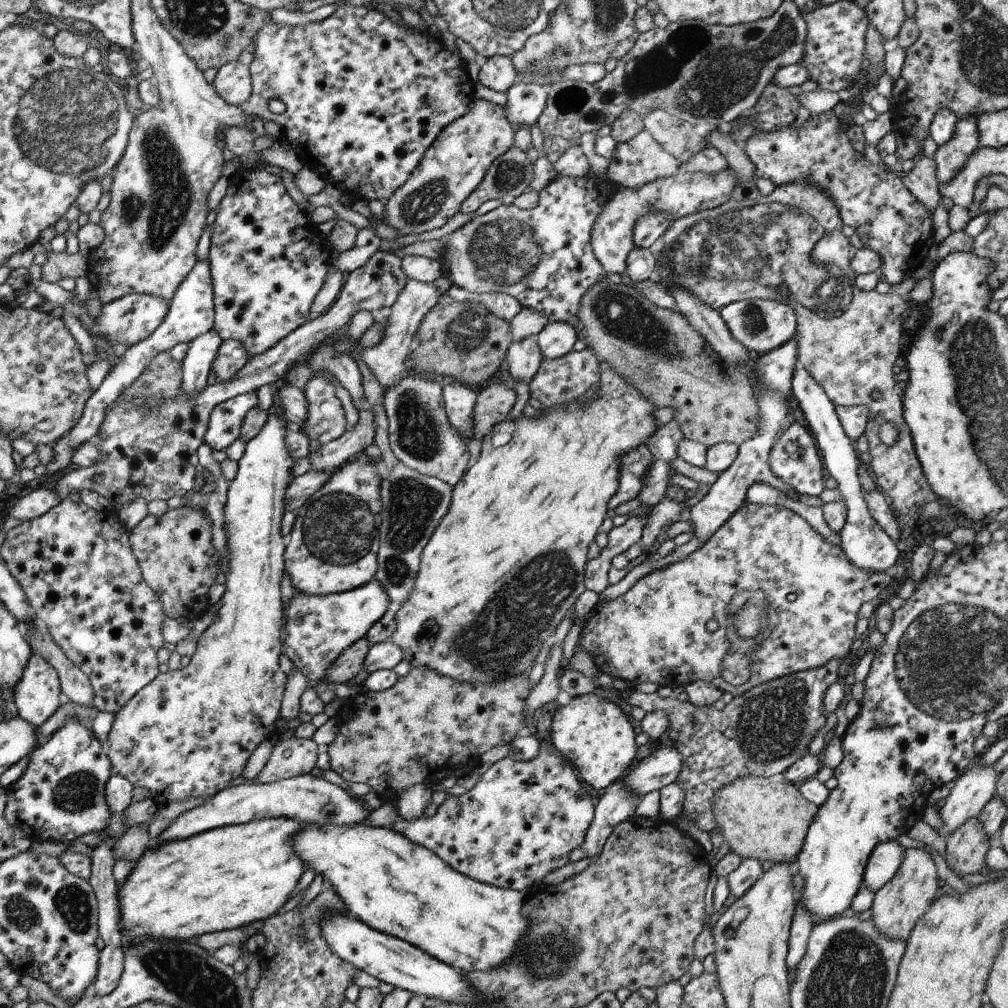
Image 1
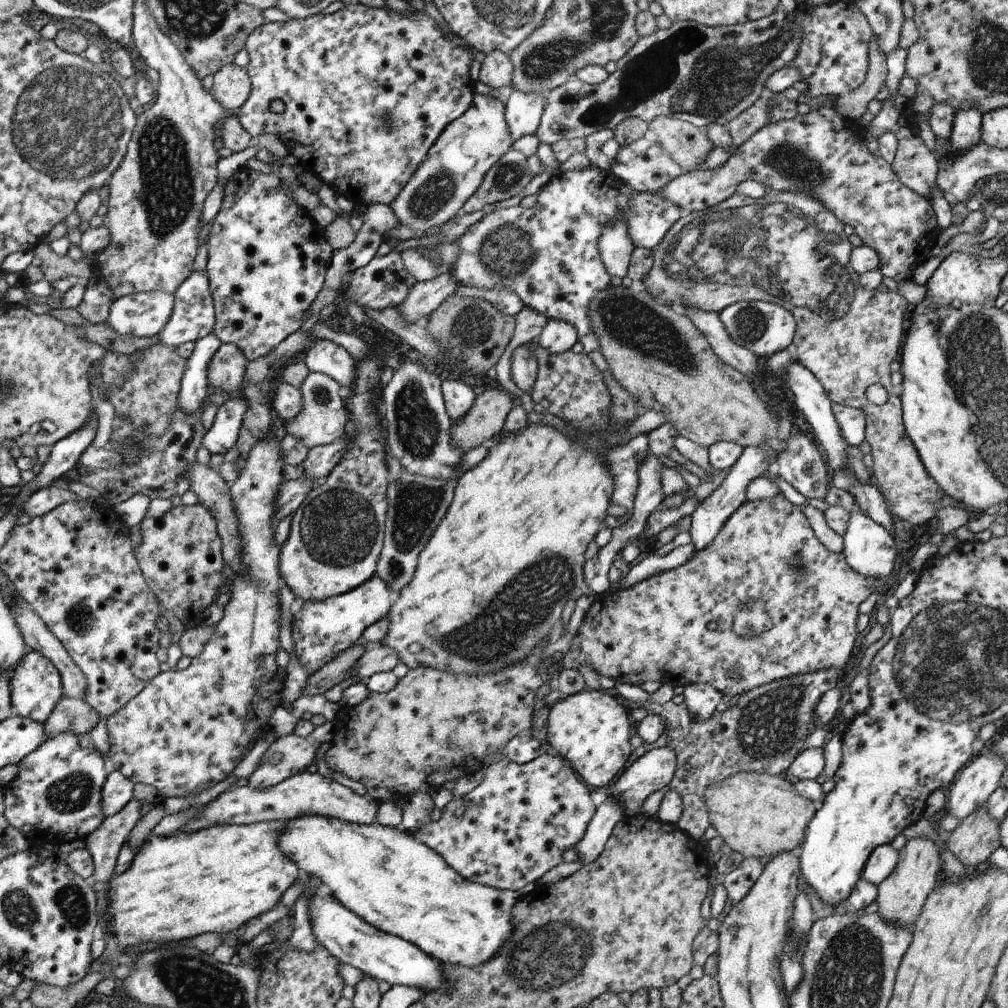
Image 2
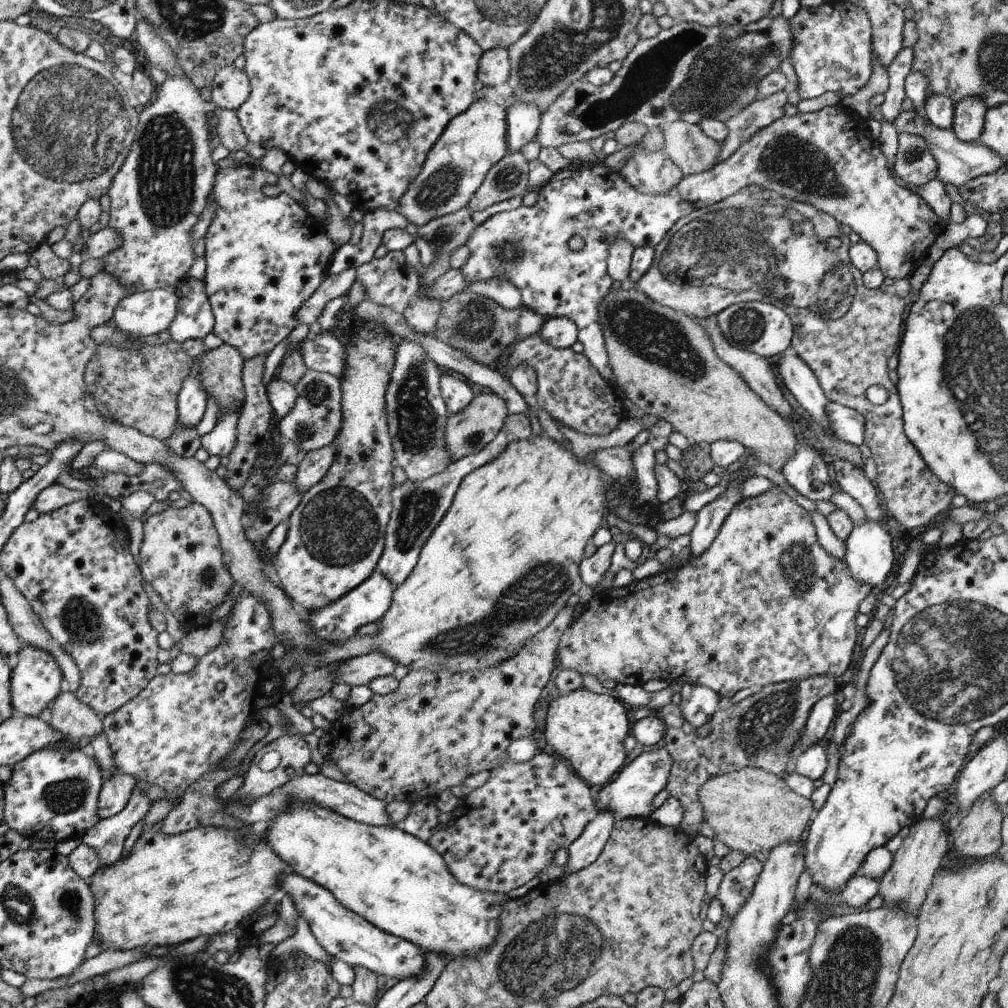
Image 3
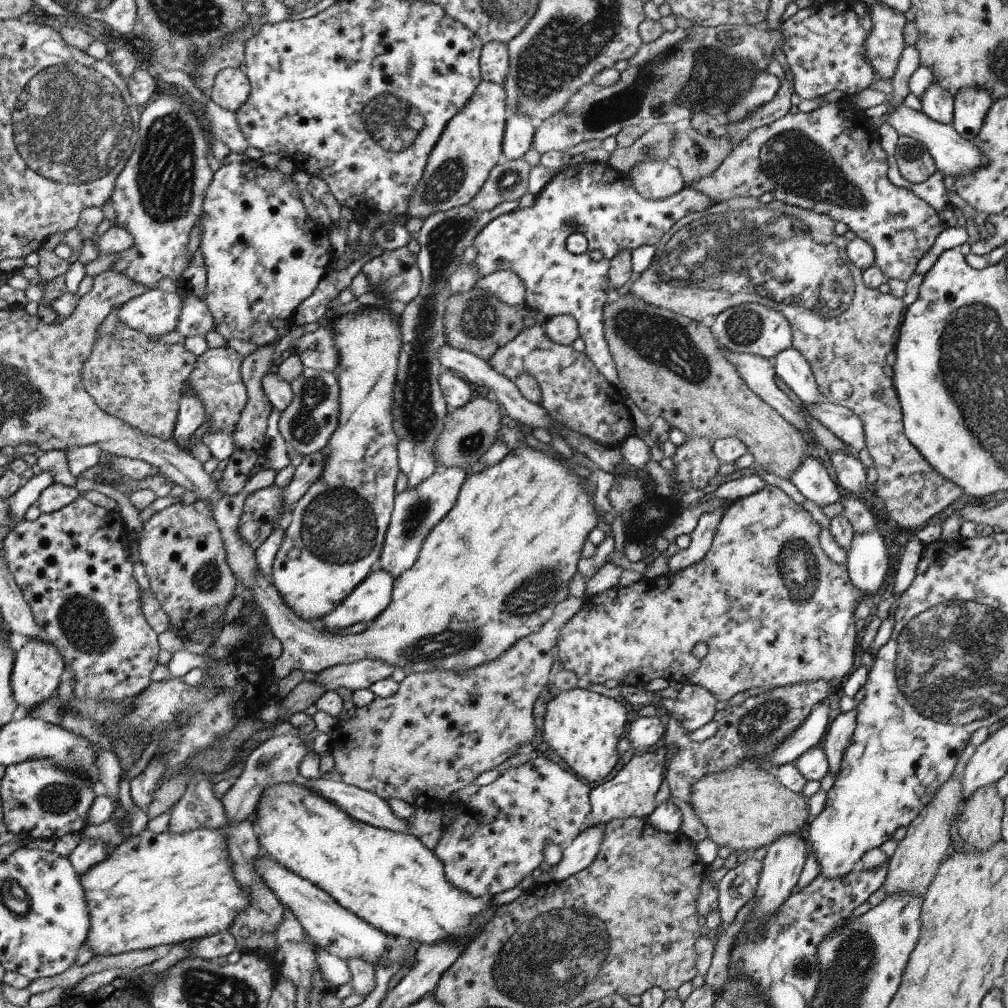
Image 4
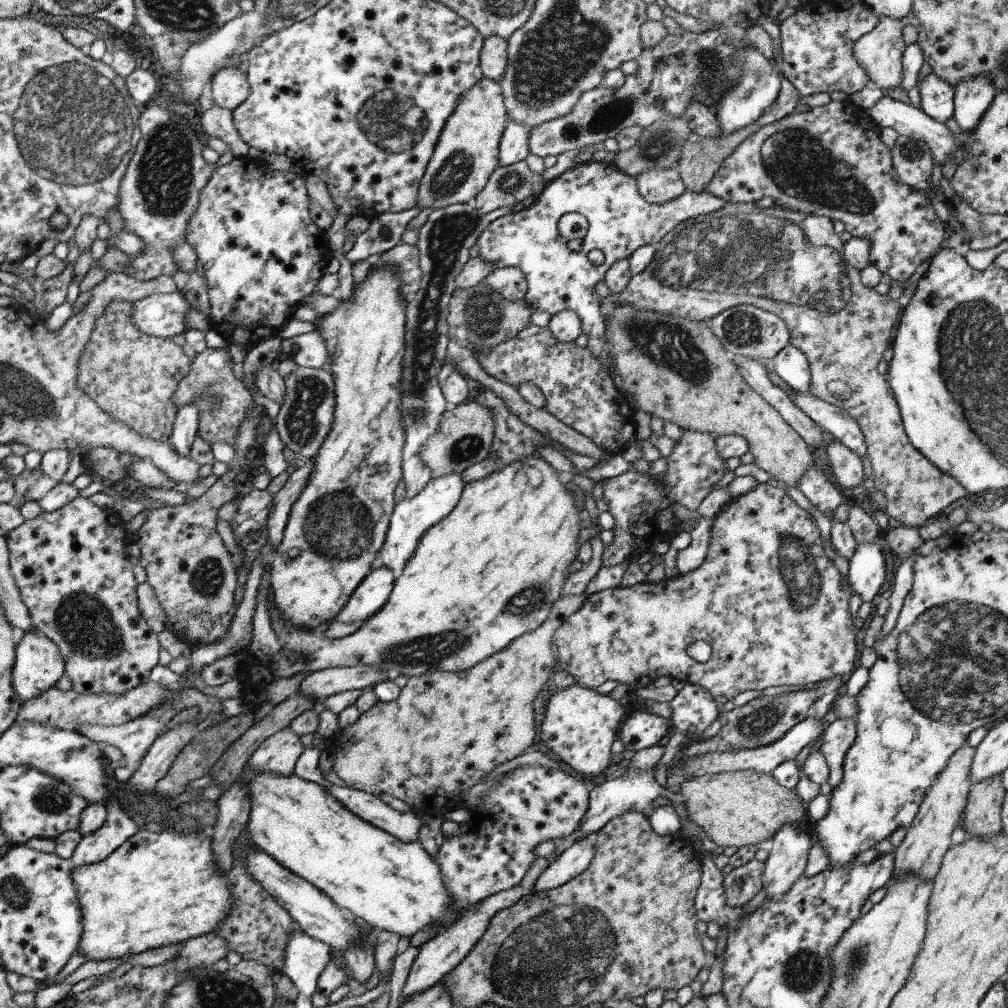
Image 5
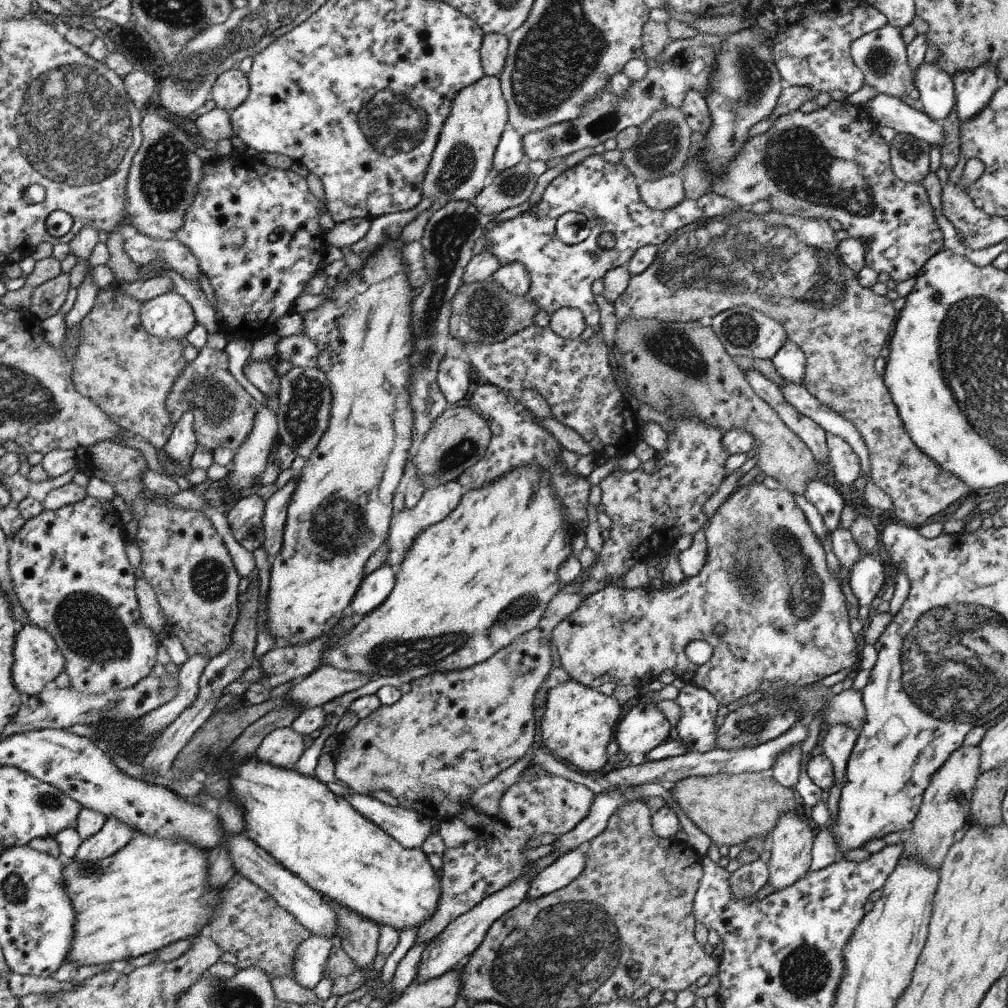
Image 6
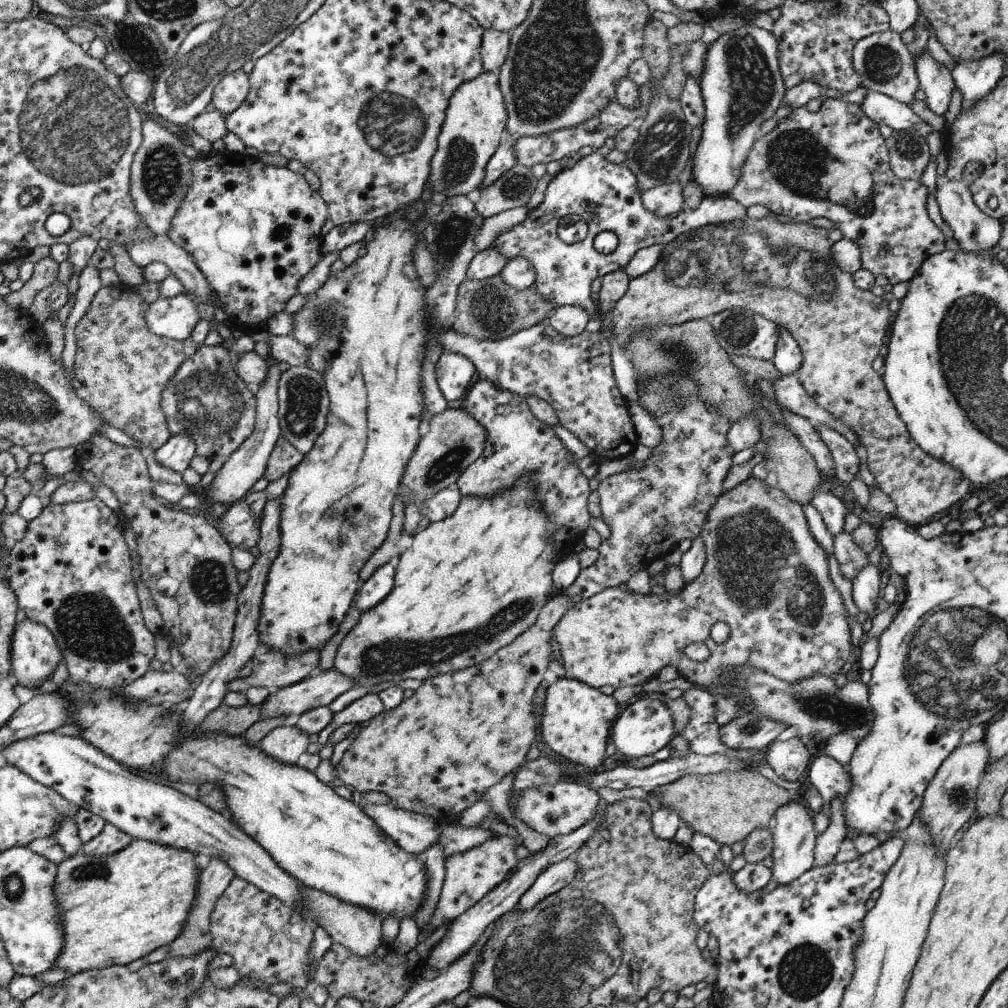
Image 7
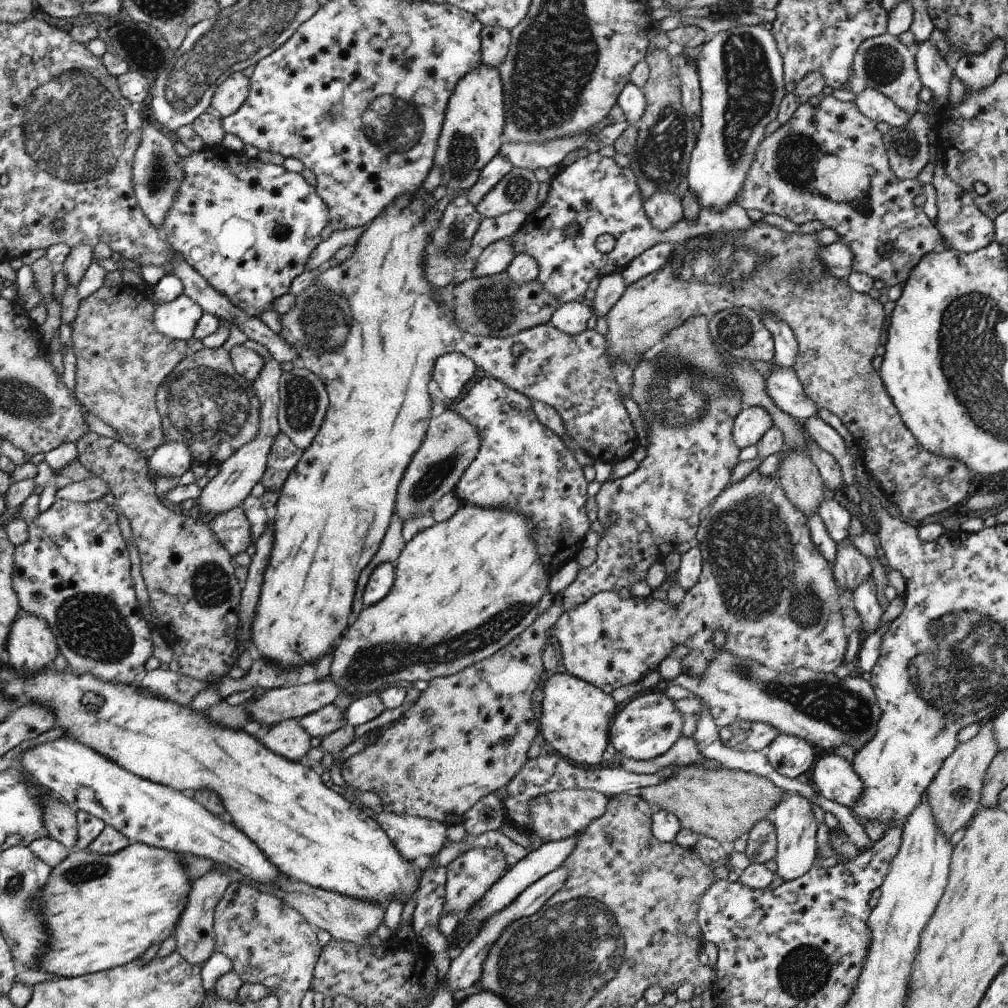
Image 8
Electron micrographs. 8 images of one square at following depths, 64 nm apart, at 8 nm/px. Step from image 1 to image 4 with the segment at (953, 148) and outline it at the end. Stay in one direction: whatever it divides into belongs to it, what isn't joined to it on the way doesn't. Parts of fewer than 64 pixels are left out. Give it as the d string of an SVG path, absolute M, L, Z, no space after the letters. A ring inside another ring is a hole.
M974 86L968 90L958 90L954 98L952 128L968 141L978 138L986 114L993 106L992 96L988 90Z

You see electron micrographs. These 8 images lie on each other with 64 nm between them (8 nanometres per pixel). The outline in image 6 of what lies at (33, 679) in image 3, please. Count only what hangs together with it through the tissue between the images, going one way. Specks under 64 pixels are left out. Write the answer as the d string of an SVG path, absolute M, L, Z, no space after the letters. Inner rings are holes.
M30 622L24 623L20 630L15 644L15 685L19 687L26 696L39 693L44 685L51 680L55 680L66 669L66 659L55 638L44 630L43 627L36 626Z

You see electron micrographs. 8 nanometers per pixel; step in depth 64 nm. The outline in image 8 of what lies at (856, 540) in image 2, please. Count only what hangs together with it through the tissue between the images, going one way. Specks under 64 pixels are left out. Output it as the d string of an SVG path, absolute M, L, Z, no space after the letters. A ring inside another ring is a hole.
M872 576L854 590L850 604L860 614L860 620L862 620L861 632L870 635L879 630L883 613L880 604L878 604L876 582L874 582Z

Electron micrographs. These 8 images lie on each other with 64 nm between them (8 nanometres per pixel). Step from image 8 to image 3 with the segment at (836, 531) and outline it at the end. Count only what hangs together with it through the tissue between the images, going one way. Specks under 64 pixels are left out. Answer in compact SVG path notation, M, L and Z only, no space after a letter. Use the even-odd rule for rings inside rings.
M815 442L796 446L796 454L786 460L781 472L792 488L811 501L828 501L835 492Z

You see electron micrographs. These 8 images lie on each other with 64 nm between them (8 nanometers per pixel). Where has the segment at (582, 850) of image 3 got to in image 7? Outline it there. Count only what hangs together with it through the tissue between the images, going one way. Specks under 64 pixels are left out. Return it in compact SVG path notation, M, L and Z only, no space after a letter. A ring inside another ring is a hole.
M571 855L558 862L548 866L546 870L536 878L536 881L528 888L528 892L520 898L517 910L528 912L538 902L542 902L545 897L550 897L552 894L564 889L576 876L578 872L578 862L576 862L576 855Z

